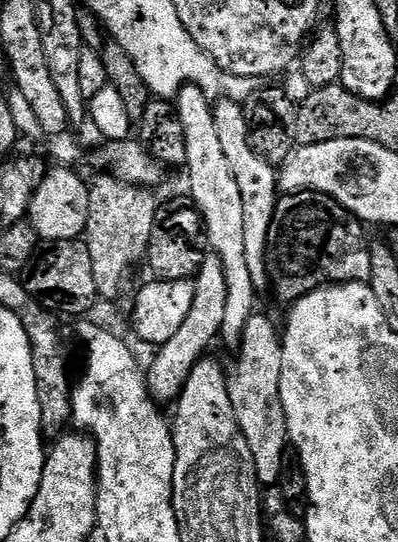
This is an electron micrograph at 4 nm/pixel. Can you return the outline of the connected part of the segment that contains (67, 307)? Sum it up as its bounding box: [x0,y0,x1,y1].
[23,238,99,316]

